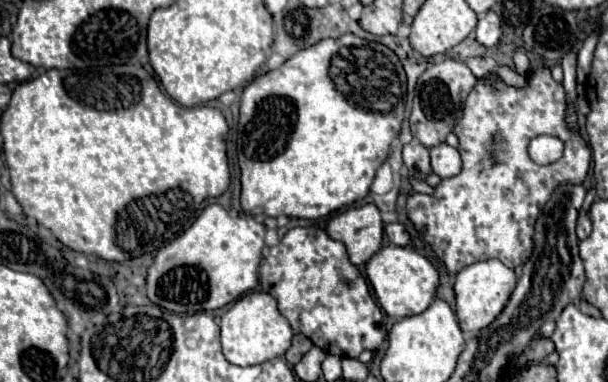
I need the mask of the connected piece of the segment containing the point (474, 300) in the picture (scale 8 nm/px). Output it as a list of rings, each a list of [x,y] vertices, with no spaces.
[[[489,259],[489,261],[479,261],[473,265],[467,265],[465,269],[461,269],[455,277],[455,313],[457,313],[457,321],[459,327],[465,333],[475,333],[483,327],[487,327],[505,307],[511,291],[515,289],[515,273],[505,267],[501,261],[497,259]]]

